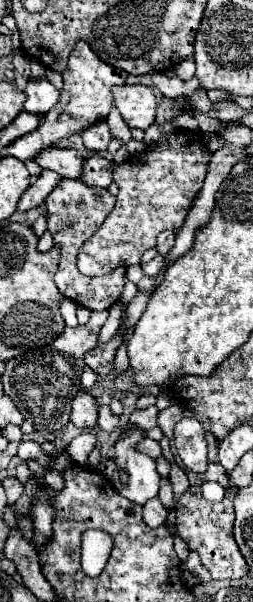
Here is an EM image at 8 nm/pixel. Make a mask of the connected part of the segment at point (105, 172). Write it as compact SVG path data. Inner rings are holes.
M93 154L89 160L85 160L83 176L79 180L91 188L107 188L113 182L111 172L113 172L113 164L103 156Z

